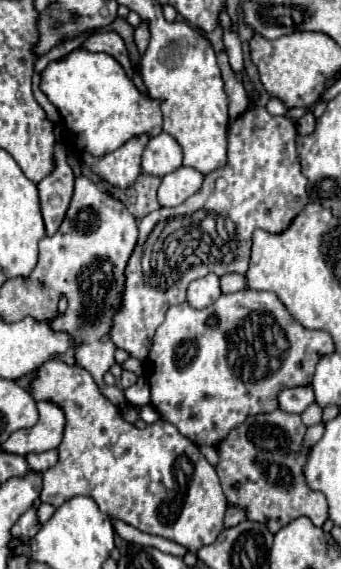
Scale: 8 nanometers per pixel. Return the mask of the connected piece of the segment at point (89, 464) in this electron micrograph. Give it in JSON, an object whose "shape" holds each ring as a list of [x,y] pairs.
{"shape":[[[50,359],[38,369],[36,381],[32,383],[32,395],[36,401],[50,399],[52,403],[58,403],[66,413],[66,431],[58,447],[60,459],[44,473],[44,489],[40,493],[42,503],[58,507],[58,503],[64,503],[74,495],[88,495],[98,503],[102,513],[122,519],[124,523],[144,533],[176,541],[192,553],[216,541],[224,529],[222,521],[226,513],[226,497],[222,493],[218,475],[198,451],[198,447],[186,439],[172,423],[158,421],[146,425],[144,429],[134,427],[132,423],[124,421],[120,411],[100,393],[98,385],[86,369],[78,365],[70,367],[64,361],[56,359]]]}

